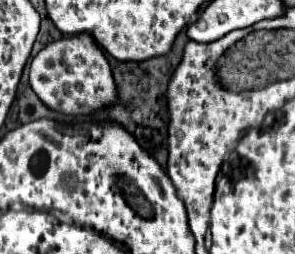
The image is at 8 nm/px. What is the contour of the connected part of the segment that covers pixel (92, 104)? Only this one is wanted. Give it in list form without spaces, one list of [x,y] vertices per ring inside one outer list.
[[[88,34],[68,36],[44,46],[30,62],[30,86],[50,110],[66,116],[90,116],[118,100],[110,64]]]

